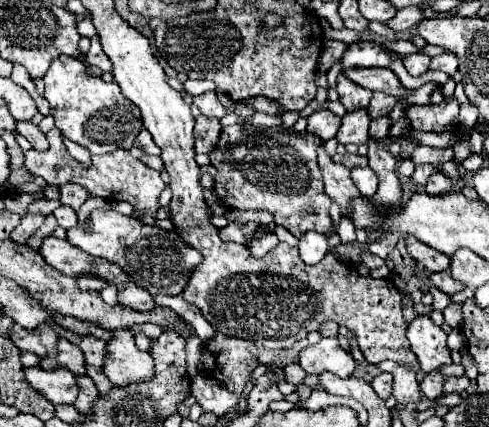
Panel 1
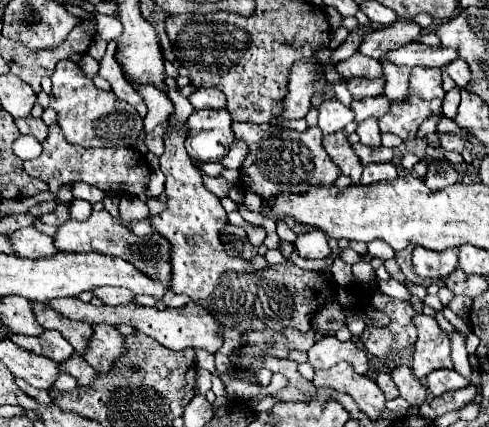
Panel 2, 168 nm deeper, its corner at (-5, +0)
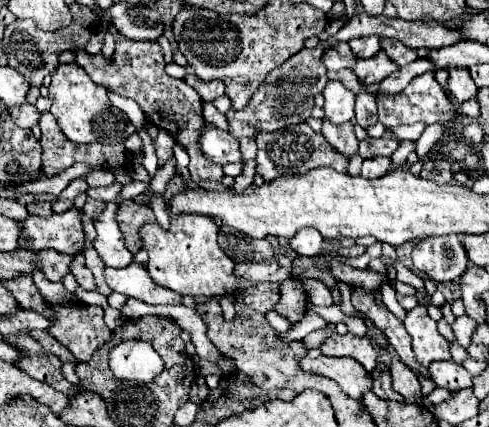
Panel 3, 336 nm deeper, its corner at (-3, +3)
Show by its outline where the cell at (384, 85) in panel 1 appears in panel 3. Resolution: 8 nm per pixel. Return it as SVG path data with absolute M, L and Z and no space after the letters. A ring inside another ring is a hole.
M338 42L324 50L322 62L328 70L342 70L342 68L352 68L352 64L356 64L356 58L352 56L348 42Z

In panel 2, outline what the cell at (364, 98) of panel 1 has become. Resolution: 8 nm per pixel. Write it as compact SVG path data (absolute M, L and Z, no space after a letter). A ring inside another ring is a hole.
M348 79L346 81L348 91L352 93L352 97L356 101L364 99L364 97L376 97L382 95L382 87L384 87L384 79Z

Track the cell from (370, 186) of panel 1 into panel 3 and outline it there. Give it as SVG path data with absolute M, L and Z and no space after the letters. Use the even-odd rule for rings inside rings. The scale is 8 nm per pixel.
M376 156L376 158L368 158L362 162L362 178L380 178L384 176L384 172L390 170L390 158L384 156Z

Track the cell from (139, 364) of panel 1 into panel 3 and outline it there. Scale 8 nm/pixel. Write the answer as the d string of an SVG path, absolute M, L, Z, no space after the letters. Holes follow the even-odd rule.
M52 306L54 318L48 334L64 344L78 362L88 362L94 350L108 340L110 328L104 326L100 306Z

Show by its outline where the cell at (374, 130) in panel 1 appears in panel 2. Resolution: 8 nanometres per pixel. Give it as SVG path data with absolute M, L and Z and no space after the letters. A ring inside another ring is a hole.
M412 67L408 97L402 101L402 105L392 105L390 111L382 119L378 119L380 131L382 133L394 133L394 135L398 135L404 141L414 139L416 133L418 133L418 127L422 125L424 119L428 119L430 115L442 113L442 101L444 101L444 97L445 91L442 89L442 73L438 69Z

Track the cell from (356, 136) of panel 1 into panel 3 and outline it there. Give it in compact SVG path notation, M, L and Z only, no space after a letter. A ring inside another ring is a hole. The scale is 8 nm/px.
M418 58L412 64L406 64L406 66L398 68L396 72L392 72L386 80L382 80L380 82L380 92L384 92L384 94L396 94L402 88L406 88L412 78L416 78L416 76L428 72L428 70L436 72L436 66L430 60L426 60L426 58L424 60Z

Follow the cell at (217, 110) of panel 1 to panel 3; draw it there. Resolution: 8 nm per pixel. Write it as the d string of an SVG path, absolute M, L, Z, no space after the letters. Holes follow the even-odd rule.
M188 74L184 78L186 83L190 85L200 96L204 102L212 102L214 98L224 94L224 82L222 80L212 80L212 82L202 82L195 75Z

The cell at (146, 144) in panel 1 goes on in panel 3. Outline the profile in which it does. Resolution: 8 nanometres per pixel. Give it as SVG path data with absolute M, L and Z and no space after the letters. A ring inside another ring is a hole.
M158 132L158 138L156 138L154 148L156 148L156 156L158 156L160 160L164 160L164 162L172 160L172 156L174 156L174 154L172 154L174 140L172 140L172 136L168 136L168 132Z

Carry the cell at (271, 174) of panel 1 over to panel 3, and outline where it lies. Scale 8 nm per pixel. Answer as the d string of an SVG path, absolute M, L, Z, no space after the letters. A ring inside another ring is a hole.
M296 124L292 128L280 130L280 132L260 132L256 136L258 144L258 172L264 176L264 180L274 180L276 176L290 176L290 174L304 174L312 168L330 166L340 172L348 172L348 158L342 156L338 150L334 150L326 138L318 132L314 132L308 124Z

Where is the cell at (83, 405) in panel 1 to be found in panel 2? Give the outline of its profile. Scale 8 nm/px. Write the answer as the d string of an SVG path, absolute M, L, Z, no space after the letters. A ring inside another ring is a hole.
M72 355L70 361L60 363L60 367L62 367L64 373L72 375L78 381L78 387L88 387L94 381L94 377L96 377L96 371L78 355Z

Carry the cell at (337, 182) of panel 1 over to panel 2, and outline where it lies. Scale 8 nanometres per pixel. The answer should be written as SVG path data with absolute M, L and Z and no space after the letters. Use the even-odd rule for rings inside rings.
M344 131L326 135L324 141L322 141L322 147L330 155L330 159L338 165L342 175L350 177L352 185L358 185L360 183L360 175L362 175L362 165L360 165L360 159L356 157L356 153L352 151L352 147L348 145Z

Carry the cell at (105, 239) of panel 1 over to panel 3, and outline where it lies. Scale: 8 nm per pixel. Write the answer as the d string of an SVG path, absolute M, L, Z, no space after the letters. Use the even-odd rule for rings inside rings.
M76 208L52 214L48 218L42 216L28 216L20 220L20 248L40 252L46 248L64 252L64 254L76 254L82 252L84 244L84 232L80 222L80 212Z

